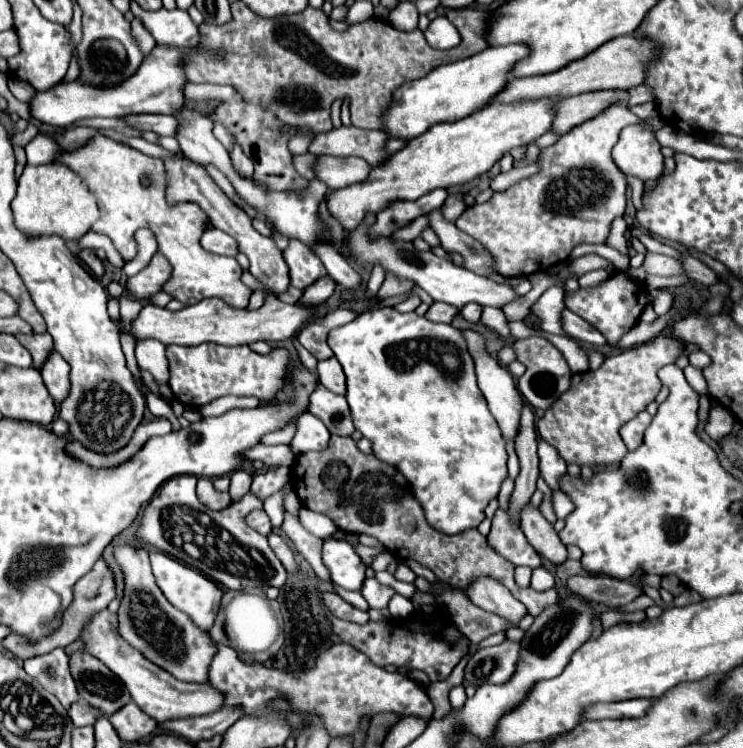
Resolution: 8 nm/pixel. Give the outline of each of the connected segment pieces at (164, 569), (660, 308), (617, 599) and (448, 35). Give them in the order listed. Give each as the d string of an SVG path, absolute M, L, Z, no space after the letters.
M152 551L152 553L150 553L150 563L152 563L152 573L154 573L154 577L156 577L156 585L158 585L158 587L162 589L162 593L168 597L168 601L170 601L174 607L182 609L184 613L188 613L188 615L192 617L192 621L194 621L200 629L208 631L208 629L212 627L212 623L214 623L216 613L218 613L220 599L222 599L222 589L220 589L214 581L210 581L210 579L206 579L204 575L200 575L198 571L194 571L194 569L182 565L180 561L172 559L172 557L166 555L166 553Z
M659 288L657 291L658 295L654 301L653 309L658 317L660 317L665 315L672 306L673 294L665 288Z
M572 575L568 577L568 589L590 601L590 603L602 603L610 609L618 605L626 605L634 601L638 595L642 595L642 589L630 581L620 581L620 579L610 579L606 575Z
M442 15L430 21L428 29L424 31L424 37L434 49L452 49L456 47L456 43L460 43L460 35L456 27Z

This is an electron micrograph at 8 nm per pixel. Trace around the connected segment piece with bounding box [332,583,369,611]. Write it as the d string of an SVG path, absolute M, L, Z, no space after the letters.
M332 583L332 585L334 587L334 591L339 594L345 601L362 611L369 610L368 603L366 602L360 591L347 591L334 583Z

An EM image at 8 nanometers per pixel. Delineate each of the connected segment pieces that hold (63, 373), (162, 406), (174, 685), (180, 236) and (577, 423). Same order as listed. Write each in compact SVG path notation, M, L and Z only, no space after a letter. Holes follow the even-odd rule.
M52 351L48 361L44 363L44 367L40 369L40 373L42 373L46 389L50 391L50 397L56 403L62 403L62 399L68 397L68 391L70 391L70 365L68 365L68 361L60 353Z
M146 389L145 391L145 398L147 408L149 408L150 412L155 417L166 416L166 418L171 422L174 431L178 431L181 429L177 417L175 416L170 405L166 401L164 401L164 399L158 397L148 389Z
M108 609L94 615L92 621L84 627L80 637L86 641L86 651L98 657L112 673L116 673L124 681L136 705L146 715L154 717L158 723L164 723L170 719L208 715L222 709L224 705L224 695L220 695L220 691L216 691L216 687L212 687L210 683L198 683L198 685L184 683L174 675L170 675L168 671L164 671L162 667L156 667L152 661L144 659L144 655L140 655L140 651L136 651L134 647L128 647L128 643L124 643L124 639L120 639L120 633L118 633L118 615Z
M102 135L94 137L92 141L88 141L88 145L72 153L64 151L58 159L72 171L76 171L96 195L100 219L92 225L92 231L108 235L124 261L134 259L138 253L138 243L134 239L134 233L138 229L146 227L154 233L158 241L158 253L162 253L172 265L172 275L162 287L164 293L172 295L184 305L194 305L206 297L218 297L230 307L248 307L252 291L240 281L242 267L238 265L238 261L234 257L212 255L210 251L204 251L200 247L200 237L210 227L208 215L204 215L204 211L200 211L196 203L166 203L164 187L168 185L162 159L148 157L128 145L116 143ZM142 175L148 175L152 179L150 187L142 187Z
M656 335L638 347L606 357L602 367L596 371L576 373L572 377L572 387L560 395L560 399L544 413L542 419L538 419L536 427L540 437L556 447L564 461L578 465L620 463L626 455L620 427L654 401L656 393L660 391L658 369L676 363L680 355L684 355L684 343L680 339L672 335Z

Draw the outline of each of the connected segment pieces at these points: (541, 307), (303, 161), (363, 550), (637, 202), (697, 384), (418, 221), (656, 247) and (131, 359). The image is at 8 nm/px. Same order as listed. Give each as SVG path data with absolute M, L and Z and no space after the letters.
M550 287L546 289L540 299L534 303L534 315L542 321L542 329L548 333L556 333L556 335L566 335L560 327L560 311L564 309L564 301L562 301L564 293L558 287Z
M309 152L301 156L295 155L293 158L293 165L300 175L310 181L315 178L313 165L316 159L318 159L318 156Z
M362 544L355 545L354 550L367 567L370 567L372 559L381 552L377 548L366 547Z
M625 174L625 177L628 181L628 187L632 191L632 202L636 210L642 209L642 192L644 189L644 183L636 177L630 177Z
M688 365L688 367L684 369L684 375L686 375L688 383L692 385L692 389L694 389L698 395L708 395L708 385L704 383L704 375L702 375L700 369Z
M422 215L412 221L407 227L395 231L391 236L391 241L413 241L421 235L422 231L429 227L429 218Z
M642 235L638 237L638 239L646 247L647 251L668 255L675 259L680 258L680 252L677 249L671 248L671 246L668 246L658 239L652 238L648 235Z
M124 331L124 333L122 333L122 337L120 337L120 343L122 346L122 351L125 355L128 369L133 374L135 380L142 385L140 381L140 375L141 375L140 369L137 365L137 361L135 357L136 345L134 345L134 343L136 343L136 341L134 341L134 339L130 337L130 333L128 333L128 331Z

